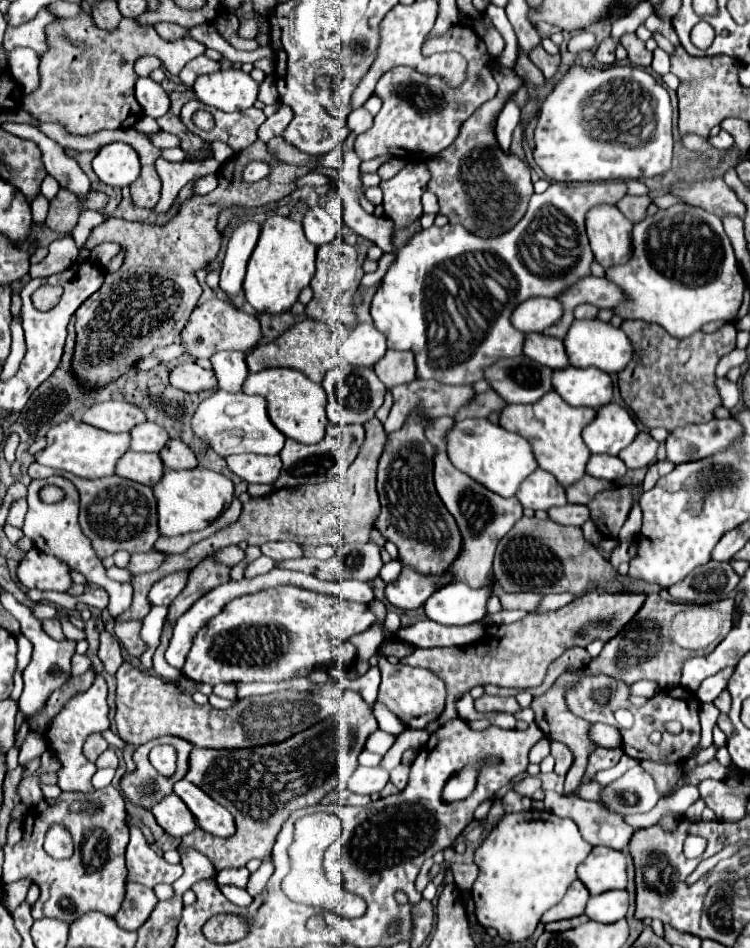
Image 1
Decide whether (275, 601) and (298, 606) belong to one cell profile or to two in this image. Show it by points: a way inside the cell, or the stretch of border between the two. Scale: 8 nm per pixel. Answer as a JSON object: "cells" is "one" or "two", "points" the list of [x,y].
{"cells":"one","points":[[285,608]]}

